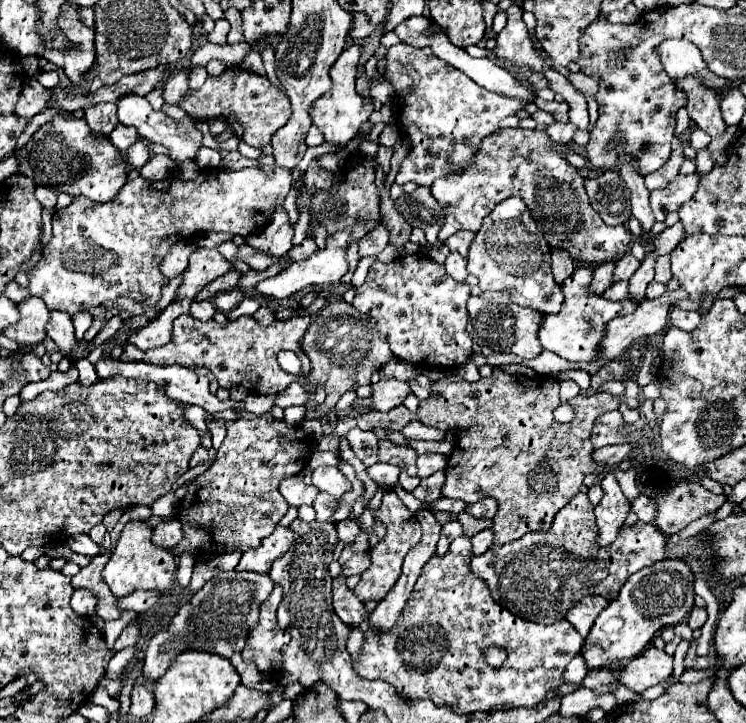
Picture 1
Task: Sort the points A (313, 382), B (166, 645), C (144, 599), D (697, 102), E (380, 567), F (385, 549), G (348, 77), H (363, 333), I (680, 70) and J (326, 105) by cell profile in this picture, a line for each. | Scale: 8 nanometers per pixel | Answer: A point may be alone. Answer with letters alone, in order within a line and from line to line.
A H
B
C
D
E F
G J
I

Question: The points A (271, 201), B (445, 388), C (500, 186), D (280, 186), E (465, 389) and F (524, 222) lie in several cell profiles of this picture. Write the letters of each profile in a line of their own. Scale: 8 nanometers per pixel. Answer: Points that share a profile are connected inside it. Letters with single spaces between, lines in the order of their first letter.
A D
B E
C
F

